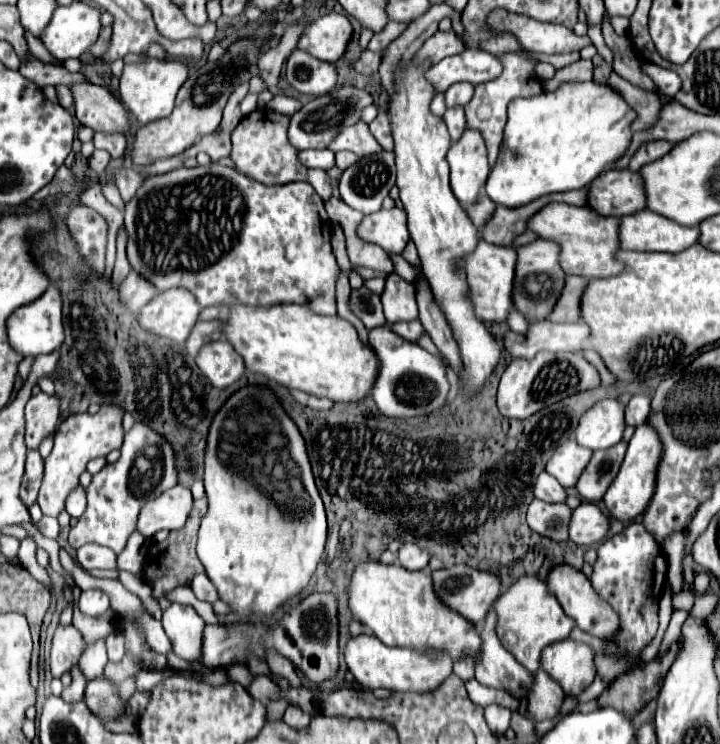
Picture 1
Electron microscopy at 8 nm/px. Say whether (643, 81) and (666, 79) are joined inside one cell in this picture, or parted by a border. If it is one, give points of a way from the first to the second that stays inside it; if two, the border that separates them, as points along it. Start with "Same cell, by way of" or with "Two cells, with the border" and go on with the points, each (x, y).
Two cells, with the border (644, 62), (643, 71), (657, 84), (657, 89), (665, 97), (673, 98)

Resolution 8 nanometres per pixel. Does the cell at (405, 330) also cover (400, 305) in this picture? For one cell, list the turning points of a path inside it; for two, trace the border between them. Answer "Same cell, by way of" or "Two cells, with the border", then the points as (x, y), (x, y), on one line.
Two cells, with the border (391, 326), (399, 322), (409, 322), (417, 320), (419, 318)

